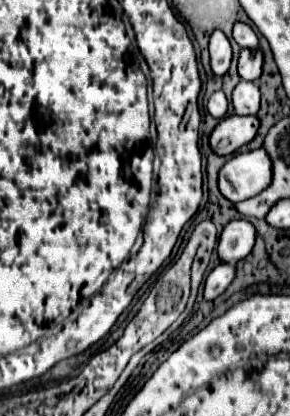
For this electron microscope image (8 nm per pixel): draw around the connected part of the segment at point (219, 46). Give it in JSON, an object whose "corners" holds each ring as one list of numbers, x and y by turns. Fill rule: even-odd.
{"corners":[[215,30,209,40,209,54,211,54,211,68,217,76,223,76,231,64,231,44,221,30]]}

